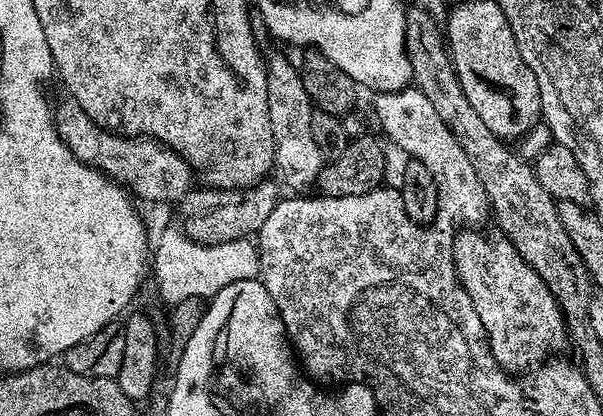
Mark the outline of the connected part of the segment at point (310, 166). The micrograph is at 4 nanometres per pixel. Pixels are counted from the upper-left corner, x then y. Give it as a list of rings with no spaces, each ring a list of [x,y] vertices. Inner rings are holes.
[[[276,53],[266,61],[268,78],[268,106],[270,107],[270,125],[272,138],[276,144],[275,172],[280,172],[278,181],[293,194],[300,195],[311,190],[317,184],[319,173],[324,169],[326,159],[322,151],[318,151],[318,143],[314,143],[314,135],[310,131],[310,115],[314,106],[310,95],[306,95],[306,87],[300,78],[300,70],[288,57]]]

